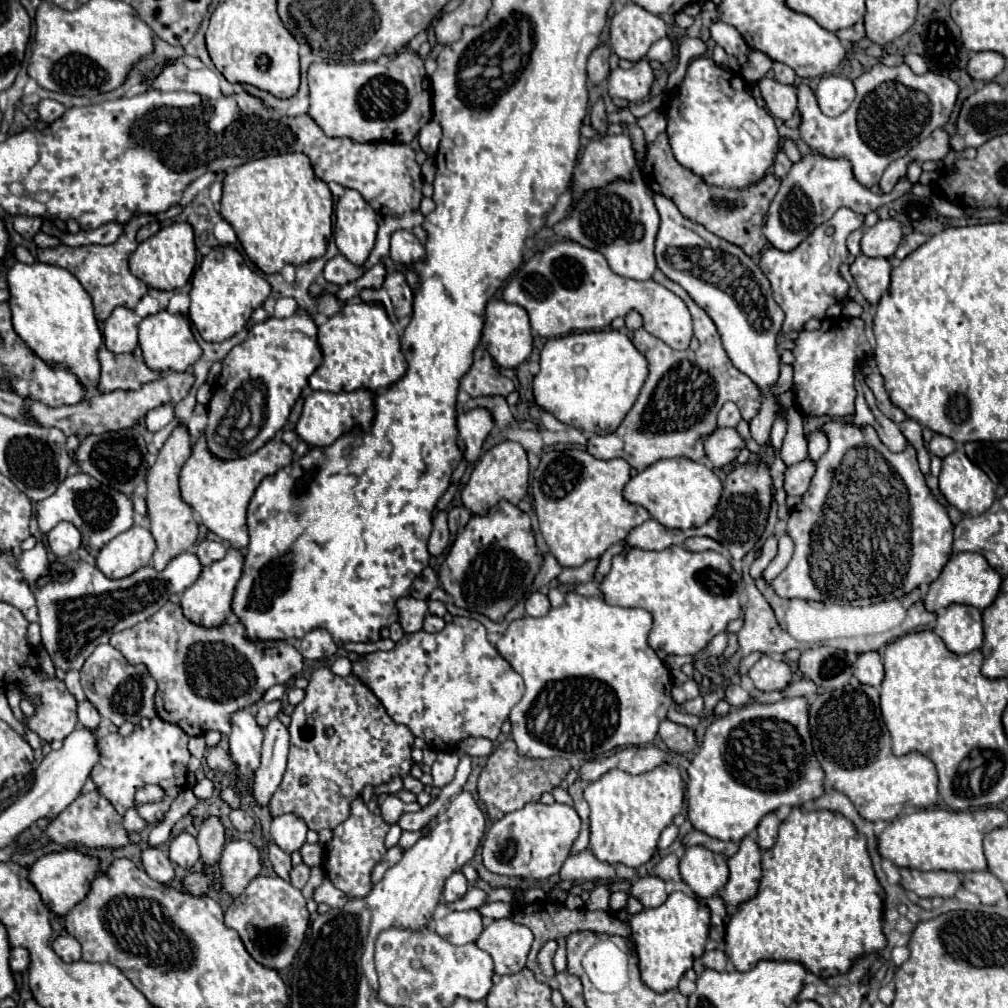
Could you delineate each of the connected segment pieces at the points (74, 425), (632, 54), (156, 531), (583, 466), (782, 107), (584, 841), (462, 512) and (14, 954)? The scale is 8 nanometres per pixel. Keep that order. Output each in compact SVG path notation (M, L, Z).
M166 370L160 374L158 380L152 380L144 384L138 390L114 390L114 392L100 392L98 396L90 400L82 400L74 406L60 406L60 408L50 408L42 402L26 398L26 406L30 408L30 416L36 418L40 426L54 426L60 428L66 436L70 434L102 434L102 432L116 432L122 428L132 428L138 424L140 418L146 416L148 410L158 408L160 404L178 404L194 386L194 374L192 372L174 372Z
M626 4L610 22L612 52L622 60L638 62L664 36L668 36L666 22L638 4Z
M176 426L166 444L160 448L156 464L150 468L150 474L146 478L148 492L146 492L146 504L148 504L148 516L150 516L150 532L156 540L156 550L154 550L154 570L164 570L166 564L176 558L178 554L190 550L196 540L198 540L198 524L192 516L192 508L180 498L180 488L178 488L178 474L182 464L188 460L192 452L190 436L184 426Z
M552 450L542 454L540 466L534 472L532 480L532 496L536 502L536 516L540 524L540 534L550 550L550 554L560 562L560 566L582 566L588 560L598 560L612 544L626 538L628 530L640 526L650 518L648 510L632 504L624 498L622 490L630 480L630 464L622 458L614 460L598 460L586 450Z
M760 78L756 84L758 84L760 94L766 102L766 108L772 116L776 116L780 120L792 118L792 114L796 112L796 88L794 86L780 84L770 78Z
M584 822L582 824L582 830L580 830L580 836L574 840L574 846L572 846L572 850L570 850L570 854L578 854L578 852L582 852L582 850L586 850L588 848L588 824Z
M466 506L450 508L450 512L448 512L448 528L450 528L450 532L458 534L466 526L466 522L470 520L470 516L472 516L472 512Z
M12 948L10 950L12 972L24 972L28 968L28 962L30 962L30 954L26 952L26 948Z

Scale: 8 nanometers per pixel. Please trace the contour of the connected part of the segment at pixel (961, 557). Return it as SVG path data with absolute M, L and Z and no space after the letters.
M960 552L954 554L948 564L942 568L942 574L938 576L938 580L934 580L926 592L926 596L922 598L922 604L928 612L938 612L940 608L946 608L950 604L970 604L974 608L988 608L998 590L1000 590L1000 582L1002 576L990 568L990 564L986 562L984 556L980 554L972 554L972 552Z

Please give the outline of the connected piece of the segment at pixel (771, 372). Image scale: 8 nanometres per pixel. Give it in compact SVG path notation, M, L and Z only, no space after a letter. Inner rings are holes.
M656 194L654 204L660 212L660 230L656 236L658 268L708 312L722 336L732 364L744 372L762 394L768 394L780 376L782 360L776 350L776 338L784 320L784 312L772 298L768 278L742 248L682 216L670 198Z

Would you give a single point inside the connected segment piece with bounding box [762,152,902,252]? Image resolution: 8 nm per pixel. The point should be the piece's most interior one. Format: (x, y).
(816, 186)

